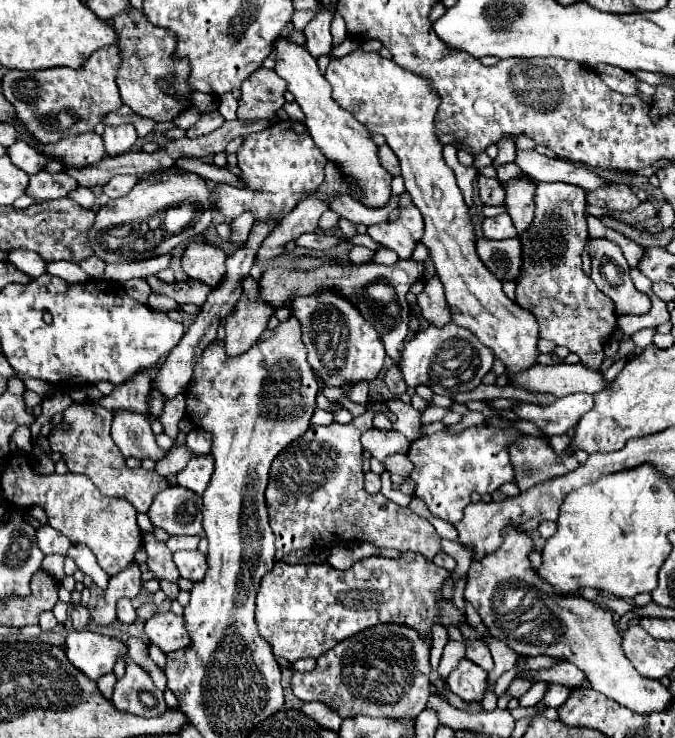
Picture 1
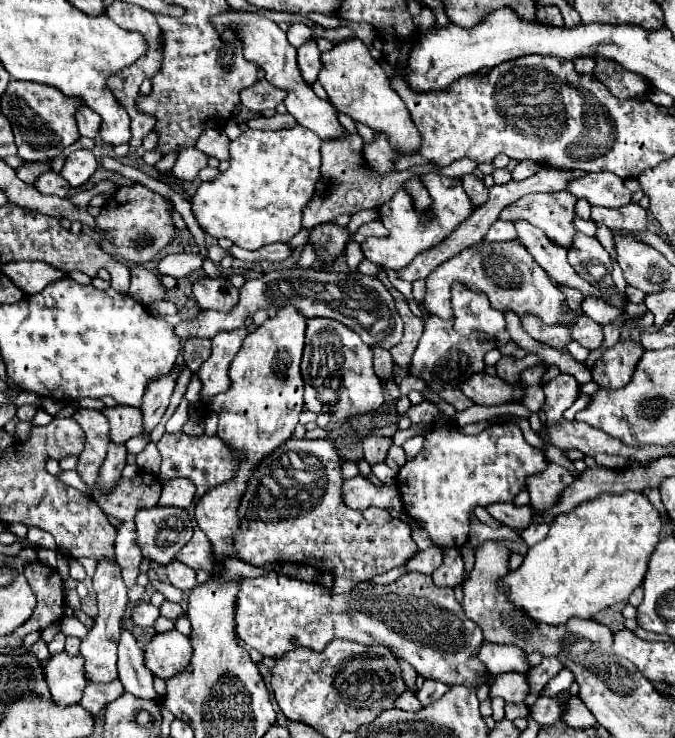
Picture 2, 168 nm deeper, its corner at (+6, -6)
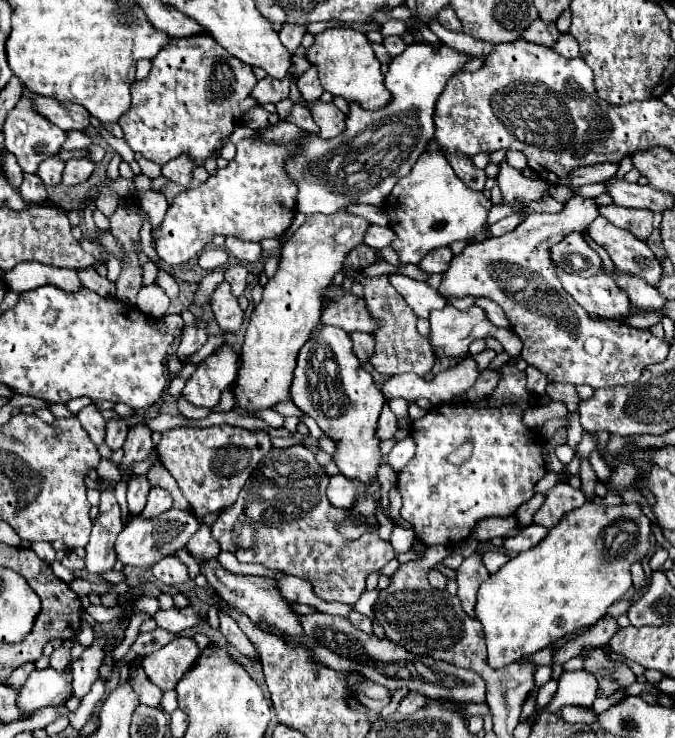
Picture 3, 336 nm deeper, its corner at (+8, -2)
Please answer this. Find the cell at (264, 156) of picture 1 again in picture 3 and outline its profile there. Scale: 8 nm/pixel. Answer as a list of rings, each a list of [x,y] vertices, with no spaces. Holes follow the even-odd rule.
[[[281,121],[259,131],[261,139],[245,139],[237,145],[237,155],[225,169],[209,177],[203,185],[175,195],[165,219],[157,229],[151,229],[155,251],[167,265],[187,263],[199,255],[215,235],[233,235],[243,241],[261,241],[281,237],[295,217],[297,187],[287,177],[283,163],[299,151],[303,129],[289,121]]]

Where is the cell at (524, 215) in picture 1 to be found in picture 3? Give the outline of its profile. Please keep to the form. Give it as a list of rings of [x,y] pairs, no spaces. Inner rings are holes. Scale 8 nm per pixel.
[[[559,273],[563,289],[587,311],[595,313],[601,319],[617,319],[623,321],[629,315],[627,295],[615,287],[613,279],[605,273],[597,273],[589,279],[579,275],[563,275]]]

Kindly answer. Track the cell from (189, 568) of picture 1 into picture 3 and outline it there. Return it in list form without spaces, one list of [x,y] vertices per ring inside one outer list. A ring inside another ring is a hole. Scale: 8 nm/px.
[[[167,555],[161,561],[157,561],[151,567],[151,571],[153,571],[155,579],[165,583],[165,585],[183,585],[189,579],[187,567],[173,555]]]

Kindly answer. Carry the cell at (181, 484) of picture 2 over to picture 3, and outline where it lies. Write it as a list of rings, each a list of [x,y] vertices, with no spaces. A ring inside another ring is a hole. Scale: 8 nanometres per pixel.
[[[151,489],[149,491],[149,501],[145,505],[145,509],[141,511],[141,517],[143,519],[153,519],[153,517],[159,517],[161,513],[165,513],[167,509],[171,509],[171,495],[165,491],[165,489]]]

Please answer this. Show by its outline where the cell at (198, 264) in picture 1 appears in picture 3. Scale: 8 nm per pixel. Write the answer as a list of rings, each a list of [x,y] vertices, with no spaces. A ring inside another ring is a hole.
[[[221,283],[217,287],[217,291],[213,293],[213,299],[211,299],[211,309],[213,309],[215,319],[223,333],[237,333],[237,329],[243,323],[243,315],[241,315],[241,307],[237,303],[237,297],[231,295],[229,283]]]

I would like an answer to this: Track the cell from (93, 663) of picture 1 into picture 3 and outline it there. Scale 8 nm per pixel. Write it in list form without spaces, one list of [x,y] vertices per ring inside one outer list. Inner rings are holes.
[[[51,667],[43,671],[33,671],[19,691],[17,707],[21,709],[21,719],[27,719],[41,707],[61,705],[69,693],[71,693],[69,671],[55,671]]]

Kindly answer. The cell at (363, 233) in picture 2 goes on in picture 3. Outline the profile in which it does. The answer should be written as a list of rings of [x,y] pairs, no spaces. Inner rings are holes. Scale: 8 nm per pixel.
[[[371,225],[367,235],[365,235],[365,243],[373,249],[383,249],[387,245],[391,245],[395,241],[395,231],[391,227],[377,227]]]

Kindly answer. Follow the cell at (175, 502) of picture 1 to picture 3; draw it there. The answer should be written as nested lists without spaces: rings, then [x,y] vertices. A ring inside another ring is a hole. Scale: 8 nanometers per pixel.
[[[169,509],[167,513],[159,515],[159,519],[139,519],[137,515],[117,535],[117,541],[115,541],[117,561],[121,561],[123,565],[151,567],[155,559],[161,559],[163,555],[173,555],[177,549],[183,549],[189,537],[197,529],[199,529],[199,521],[189,511],[181,511],[181,509]]]

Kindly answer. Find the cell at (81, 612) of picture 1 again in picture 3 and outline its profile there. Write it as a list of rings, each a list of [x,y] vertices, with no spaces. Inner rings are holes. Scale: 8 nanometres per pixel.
[[[71,641],[71,643],[63,643],[61,647],[57,647],[55,651],[53,651],[53,655],[51,655],[51,667],[55,667],[55,669],[65,669],[67,665],[69,665],[69,657],[71,657],[71,647],[73,647],[73,643],[75,641]]]

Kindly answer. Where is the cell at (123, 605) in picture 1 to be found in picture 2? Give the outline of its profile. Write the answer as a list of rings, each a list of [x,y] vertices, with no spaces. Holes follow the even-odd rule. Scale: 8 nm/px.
[[[129,629],[121,631],[119,639],[119,681],[123,683],[125,691],[143,697],[143,699],[155,699],[157,693],[153,689],[153,673],[145,667],[143,651],[139,649],[133,633]]]

